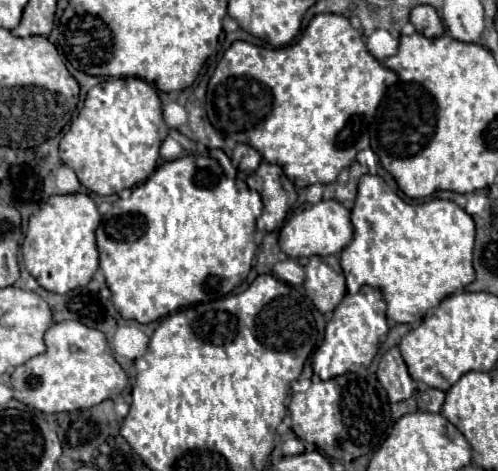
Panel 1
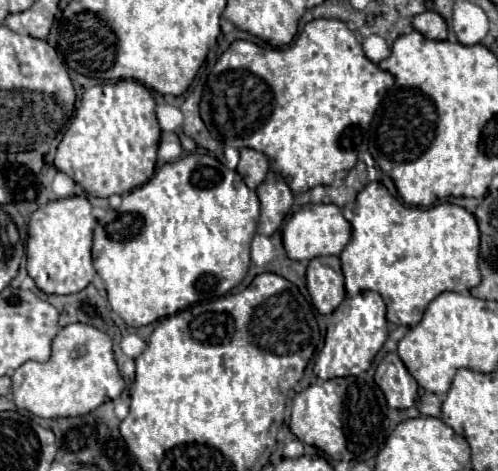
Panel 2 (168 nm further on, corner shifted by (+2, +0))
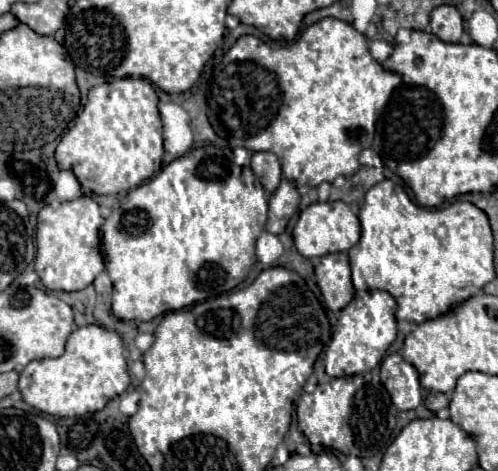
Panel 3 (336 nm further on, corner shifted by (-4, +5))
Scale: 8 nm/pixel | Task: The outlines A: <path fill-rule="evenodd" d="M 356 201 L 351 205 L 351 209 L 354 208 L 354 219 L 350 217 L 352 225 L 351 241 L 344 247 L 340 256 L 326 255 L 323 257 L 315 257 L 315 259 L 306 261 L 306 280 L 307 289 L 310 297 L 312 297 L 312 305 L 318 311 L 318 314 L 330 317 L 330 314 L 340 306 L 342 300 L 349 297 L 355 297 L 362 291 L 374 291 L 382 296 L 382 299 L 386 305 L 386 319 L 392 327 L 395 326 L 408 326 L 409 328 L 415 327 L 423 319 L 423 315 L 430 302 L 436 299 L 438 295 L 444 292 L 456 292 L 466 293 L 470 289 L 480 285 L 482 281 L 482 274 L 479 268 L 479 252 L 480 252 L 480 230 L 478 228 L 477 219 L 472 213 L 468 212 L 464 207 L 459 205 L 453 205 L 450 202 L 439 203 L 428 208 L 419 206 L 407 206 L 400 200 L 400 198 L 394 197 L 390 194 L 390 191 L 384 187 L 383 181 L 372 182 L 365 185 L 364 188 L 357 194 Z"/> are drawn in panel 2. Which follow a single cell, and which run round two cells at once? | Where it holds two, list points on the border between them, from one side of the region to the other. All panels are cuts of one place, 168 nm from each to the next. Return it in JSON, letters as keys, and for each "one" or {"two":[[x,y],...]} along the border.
{"A":{"two":[[339,256],[340,267],[344,277],[343,285],[347,295]]}}

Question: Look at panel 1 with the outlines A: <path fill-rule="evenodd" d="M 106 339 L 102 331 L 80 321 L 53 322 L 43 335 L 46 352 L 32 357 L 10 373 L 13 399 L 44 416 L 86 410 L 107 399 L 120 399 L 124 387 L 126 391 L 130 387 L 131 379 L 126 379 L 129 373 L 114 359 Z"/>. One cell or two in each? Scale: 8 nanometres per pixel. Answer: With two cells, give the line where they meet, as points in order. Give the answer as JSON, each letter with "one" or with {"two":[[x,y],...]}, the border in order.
{"A":"one"}

